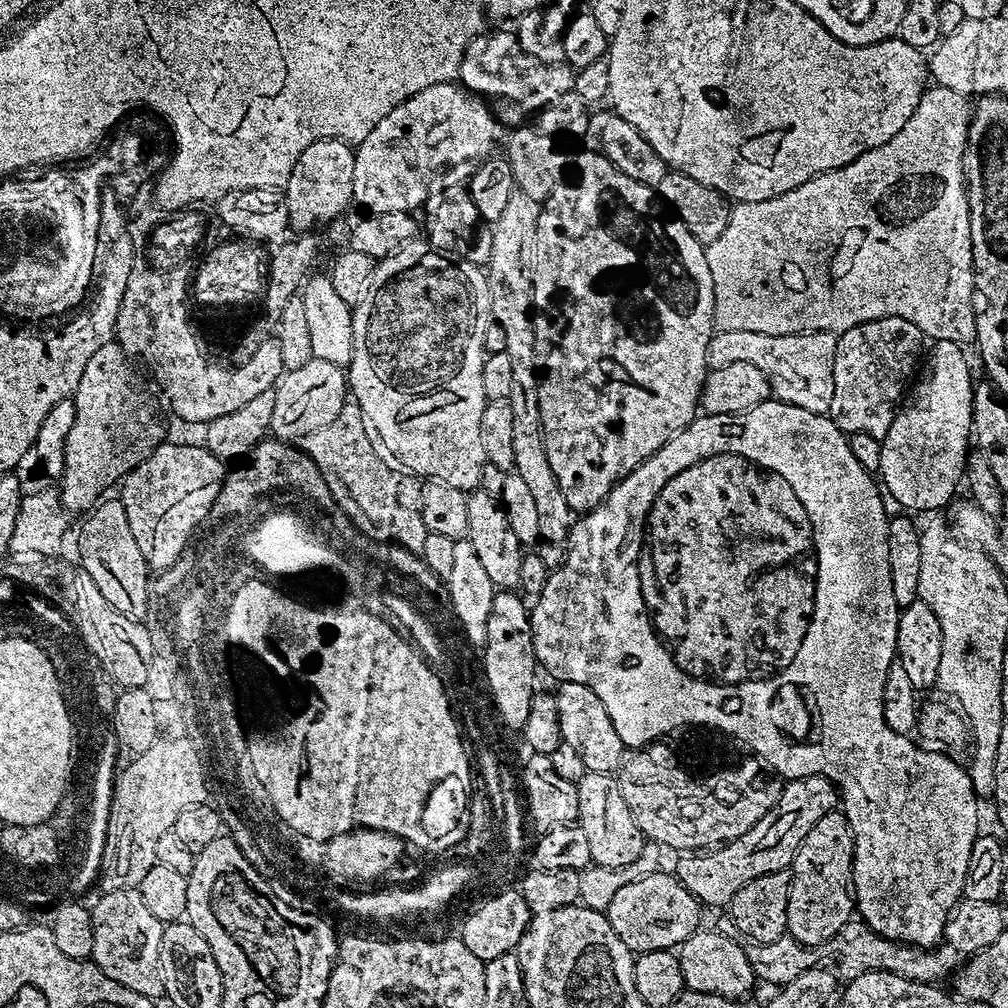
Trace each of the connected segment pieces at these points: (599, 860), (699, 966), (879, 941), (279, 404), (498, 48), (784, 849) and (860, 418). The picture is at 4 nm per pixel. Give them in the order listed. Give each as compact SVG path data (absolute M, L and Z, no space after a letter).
M590 772L576 784L578 790L578 823L586 834L590 845L592 864L598 866L630 866L642 848L646 837L642 829L636 825L630 806L626 806L626 798L622 798L622 790L618 786L615 775L610 772Z
M697 930L678 949L682 978L685 985L693 992L709 992L725 996L731 1000L747 997L752 988L752 983L757 983L756 971L750 966L745 945L739 939L723 936L715 930Z
M859 918L849 920L836 936L836 964L834 968L845 981L858 978L867 972L893 972L902 978L917 980L923 984L936 984L953 975L965 963L965 953L954 950L954 946L943 942L935 948L919 948L917 944L903 944L897 940L878 934Z
M313 358L299 370L285 372L276 381L274 389L274 418L270 429L271 435L278 440L299 441L302 434L318 430L334 422L346 403L346 372L334 366L334 362L322 362Z
M515 31L490 32L474 37L470 46L466 46L460 63L459 83L483 98L497 121L503 127L505 124L505 129L511 130L531 120L546 106L573 95L577 69L565 63L543 64L538 58L530 58L530 54L522 50Z
M803 776L785 783L780 801L768 811L766 818L754 822L746 834L729 840L715 850L704 850L699 854L684 854L676 864L674 875L677 880L694 894L701 905L731 905L734 894L754 878L762 874L783 872L791 869L792 859L802 846L806 834L814 830L814 822L826 814L837 811L838 793L836 785L824 776Z
M897 316L871 320L839 333L834 354L834 398L830 398L830 410L826 414L832 419L834 426L838 426L838 430L848 436L870 434L870 438L884 440L886 430L890 430L890 422L894 422L896 413L917 375L918 365L925 351L924 344L926 348L926 337L918 330L918 326Z

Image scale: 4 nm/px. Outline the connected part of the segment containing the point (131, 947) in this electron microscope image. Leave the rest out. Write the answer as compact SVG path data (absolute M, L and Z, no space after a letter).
M114 890L103 893L96 905L91 905L94 926L94 950L90 957L93 964L114 982L126 986L143 996L164 996L164 983L160 973L160 947L165 921L150 914L146 902L142 902L139 890Z

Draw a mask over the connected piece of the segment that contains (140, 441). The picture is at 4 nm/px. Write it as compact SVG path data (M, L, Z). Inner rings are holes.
M115 342L98 346L90 362L86 362L86 370L82 370L82 382L78 382L78 390L74 393L76 402L74 427L70 430L70 438L66 438L64 474L58 480L60 502L64 506L64 511L69 514L87 513L107 493L104 491L111 484L119 485L126 473L134 470L134 466L138 466L146 458L150 458L152 451L165 443L164 424L160 421L160 416L156 413L147 390L140 385L135 371L137 372L137 369L133 361L128 359L120 345Z

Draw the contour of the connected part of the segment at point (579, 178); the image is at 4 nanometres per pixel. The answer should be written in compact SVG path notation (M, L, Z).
M599 150L584 152L581 156L579 153L574 160L574 172L575 168L576 177L574 177L573 180L571 180L571 178L565 179L560 183L559 186L548 195L548 199L543 201L540 209L538 234L536 235L535 263L532 265L532 307L534 309L532 325L534 326L536 367L539 369L538 375L540 377L540 385L538 386L538 410L542 410L542 430L544 431L546 458L550 458L550 470L554 470L554 478L558 478L558 486L562 490L562 494L566 494L566 502L570 502L573 513L583 514L585 512L591 512L592 509L598 507L598 505L608 497L613 486L619 484L624 477L630 475L642 461L649 460L671 436L677 436L683 428L687 428L688 425L696 419L698 409L700 408L700 396L704 393L704 379L708 377L710 371L708 367L708 347L712 341L716 319L714 318L714 278L710 278L710 262L706 262L705 245L700 244L698 238L694 238L694 234L690 234L690 230L686 230L686 226L682 226L680 220L669 214L657 203L657 193L653 191L653 189L647 188L642 182L634 182L634 178L626 178L626 174L622 174L622 170L618 170L618 166L614 166L608 161L604 153Z

